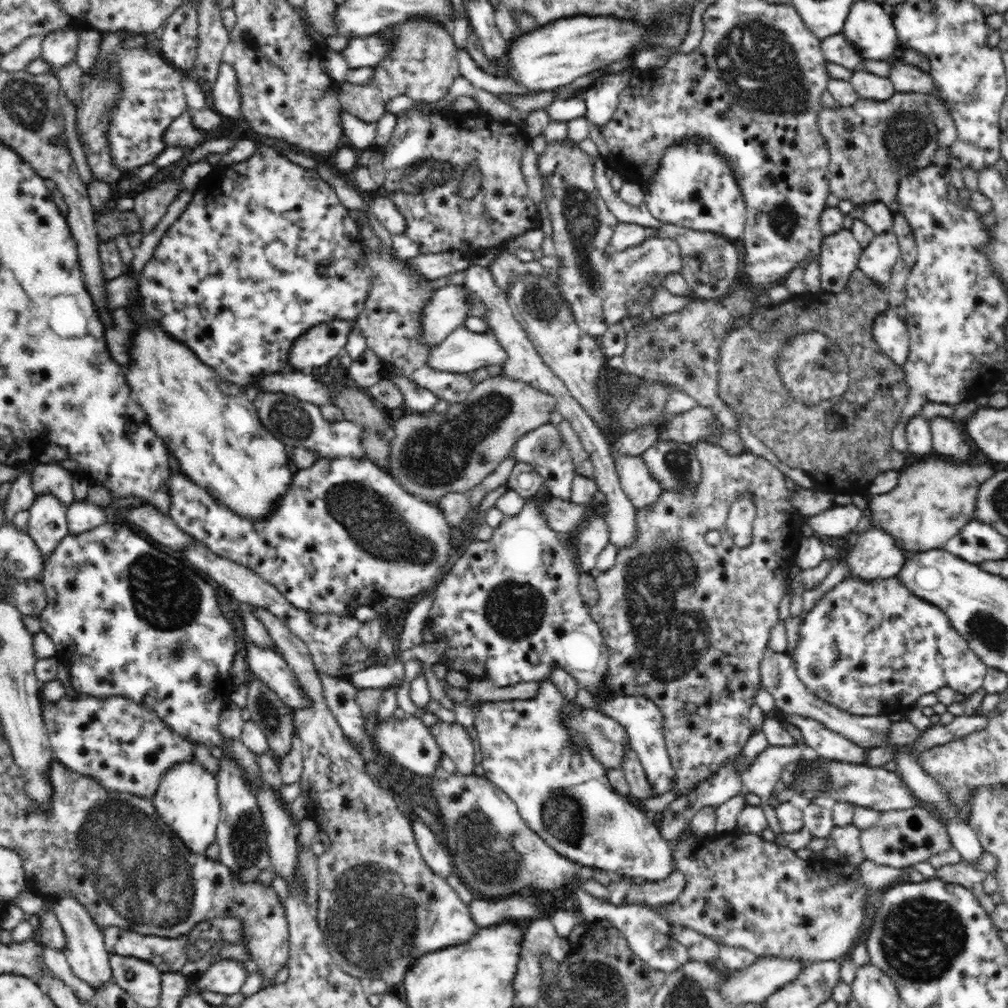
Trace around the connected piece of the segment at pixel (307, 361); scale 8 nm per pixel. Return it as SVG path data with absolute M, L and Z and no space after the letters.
M334 319L328 322L321 322L307 330L302 336L296 338L294 346L290 348L288 363L293 372L307 372L314 367L328 365L336 356L342 355L350 342L348 334L357 326L356 320Z

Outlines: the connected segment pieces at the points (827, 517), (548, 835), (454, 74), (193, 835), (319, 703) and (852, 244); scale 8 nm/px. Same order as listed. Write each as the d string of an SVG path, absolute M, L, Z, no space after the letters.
M835 504L830 510L824 510L818 516L806 517L806 520L816 536L844 537L856 529L862 514L863 511L853 504Z
M548 678L540 683L534 698L472 705L484 776L516 803L520 816L530 829L568 860L579 863L581 867L606 870L617 878L650 882L668 878L674 871L672 843L662 837L654 819L648 818L643 810L614 790L606 776L607 769L596 760L588 745L575 747L569 742L572 733L559 720L564 702L562 693Z
M420 18L382 30L378 35L398 37L383 62L374 67L374 76L368 84L342 82L338 92L343 112L377 124L387 114L385 104L395 96L406 95L414 100L430 103L442 99L461 74L458 71L457 49L450 30L434 21Z
M182 761L173 764L162 776L151 798L156 812L170 829L179 836L188 849L204 855L215 840L220 820L221 802L217 791L216 776L208 772L198 761Z
M252 605L250 606L252 615L262 621L268 634L275 642L278 651L283 655L289 667L294 671L303 693L311 700L311 705L293 711L293 725L295 726L296 740L300 745L303 760L303 770L298 784L301 788L301 792L304 793L309 800L310 807L308 808L308 813L311 818L315 818L320 830L327 834L329 840L329 845L326 845L326 852L317 856L318 909L316 910L316 919L318 919L320 929L322 929L322 933L324 933L326 945L329 947L329 953L333 955L335 963L340 965L347 974L359 979L362 978L362 975L367 976L371 980L380 978L386 982L389 991L399 991L403 988L405 976L411 970L410 967L415 964L418 958L422 958L424 954L430 954L430 952L448 948L448 946L459 946L460 944L469 942L480 928L476 925L476 921L472 919L469 905L464 904L460 897L458 897L458 894L448 885L444 877L436 875L436 873L426 865L417 842L415 841L410 819L406 818L406 816L400 812L398 809L399 803L392 797L392 791L384 785L384 781L379 779L376 775L373 775L373 773L366 768L368 762L363 759L361 752L358 751L356 747L351 746L351 742L347 740L342 727L340 727L340 723L336 721L336 717L332 715L332 711L330 711L330 707L328 707L328 703L326 703L326 699L324 699L324 687L322 687L322 681L320 681L321 672L316 670L316 665L312 663L312 655L310 655L310 651L308 650L308 645L300 640L300 638L298 638L298 636L296 636L278 617L274 616L274 614L268 612L266 609L254 607Z
M851 229L825 235L821 241L819 273L822 291L842 292L850 273L858 269L858 260L863 248Z

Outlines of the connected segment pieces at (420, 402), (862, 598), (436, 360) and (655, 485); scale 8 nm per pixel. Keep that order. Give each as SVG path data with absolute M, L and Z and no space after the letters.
M389 366L387 374L396 388L402 393L404 403L412 412L427 413L432 412L434 406L438 404L438 397L426 388L422 388L410 382L409 378L404 378L401 374L395 374Z
M848 577L842 582L834 586L830 592L826 592L824 597L808 612L808 615L801 622L799 627L799 639L797 647L793 652L793 664L798 678L804 683L804 686L811 690L820 700L836 706L844 712L848 712L854 716L880 716L884 712L898 712L906 706L910 706L912 702L928 692L936 692L943 686L950 686L968 696L976 690L983 688L983 680L986 678L988 667L983 663L980 657L968 646L968 643L953 629L950 620L946 614L938 609L938 606L917 598L908 587L902 585L900 577L883 578L876 581L866 581L860 577Z
M464 325L458 326L440 344L430 348L428 365L451 373L472 373L481 366L504 366L508 353L495 335L474 333Z
M616 453L614 464L622 491L628 496L635 509L654 506L656 498L664 491L649 470L641 455Z

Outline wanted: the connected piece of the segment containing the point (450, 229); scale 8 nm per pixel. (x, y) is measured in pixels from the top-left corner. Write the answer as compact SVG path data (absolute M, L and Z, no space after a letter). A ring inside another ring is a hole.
M408 109L404 111L404 114L400 113L397 116L396 126L391 134L389 141L381 148L383 153L383 167L385 168L385 181L379 189L380 193L390 197L393 203L398 207L398 210L404 219L406 219L406 230L404 234L408 235L408 238L414 241L414 245L418 245L420 254L441 253L442 251L459 251L464 256L472 257L479 256L487 249L498 248L502 246L504 240L508 240L510 236L521 235L523 232L534 228L534 224L538 222L538 206L532 201L528 192L528 183L524 178L524 171L522 170L522 150L526 148L526 144L530 140L529 136L521 129L521 126L511 124L508 126L502 126L502 124L496 124L489 118L486 113L470 112L465 115L459 116L456 114L421 114L420 109ZM468 164L475 164L477 170L479 170L479 189L477 193L471 198L466 199L458 193L460 188L460 180L464 176L464 170Z

